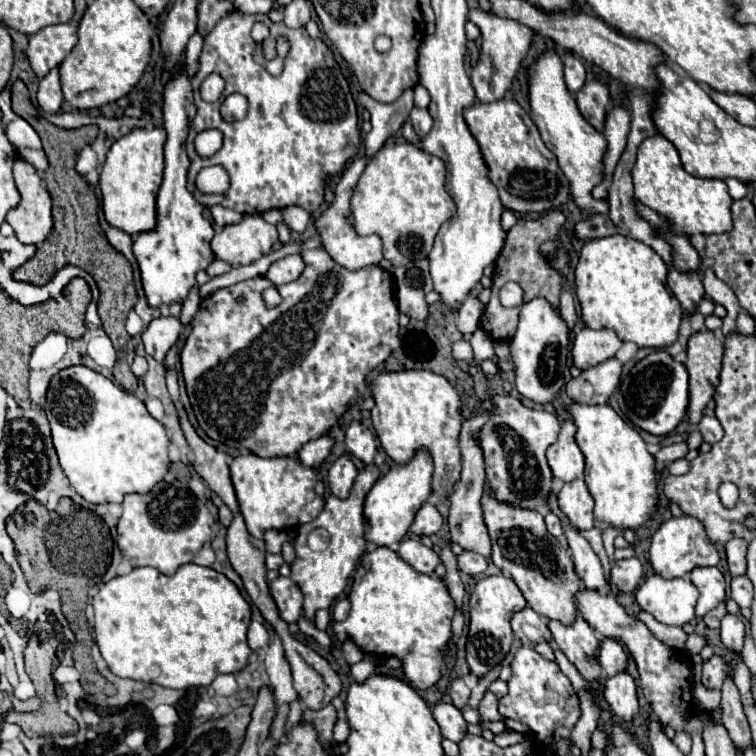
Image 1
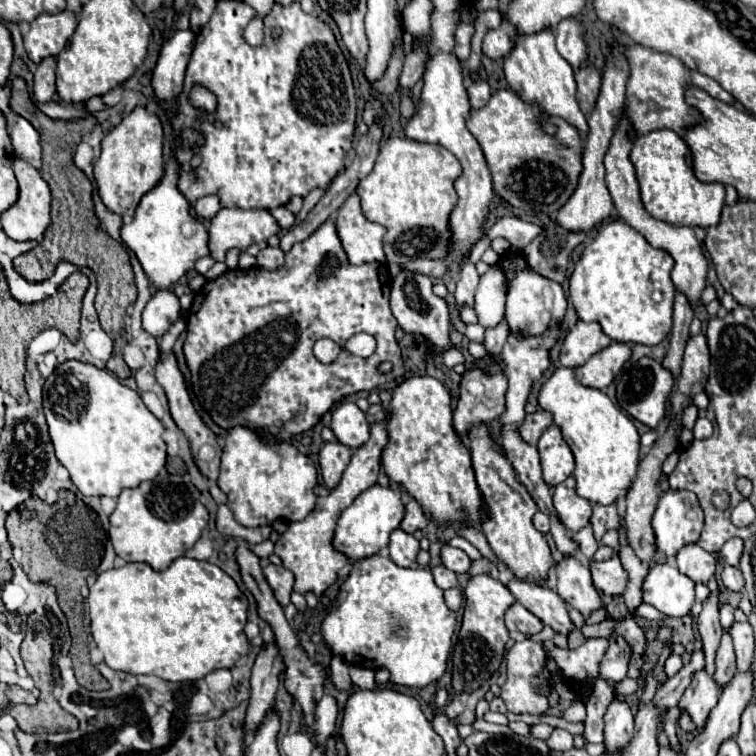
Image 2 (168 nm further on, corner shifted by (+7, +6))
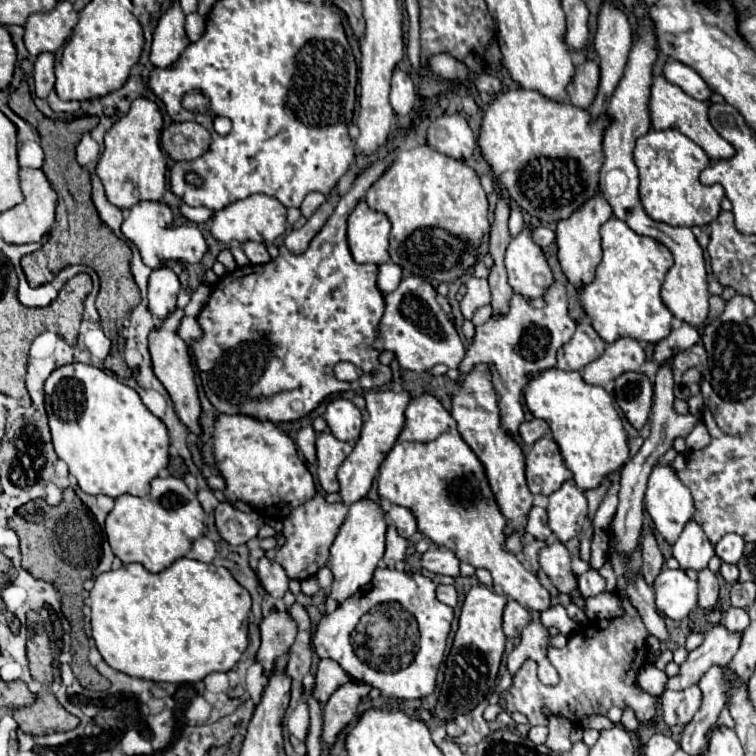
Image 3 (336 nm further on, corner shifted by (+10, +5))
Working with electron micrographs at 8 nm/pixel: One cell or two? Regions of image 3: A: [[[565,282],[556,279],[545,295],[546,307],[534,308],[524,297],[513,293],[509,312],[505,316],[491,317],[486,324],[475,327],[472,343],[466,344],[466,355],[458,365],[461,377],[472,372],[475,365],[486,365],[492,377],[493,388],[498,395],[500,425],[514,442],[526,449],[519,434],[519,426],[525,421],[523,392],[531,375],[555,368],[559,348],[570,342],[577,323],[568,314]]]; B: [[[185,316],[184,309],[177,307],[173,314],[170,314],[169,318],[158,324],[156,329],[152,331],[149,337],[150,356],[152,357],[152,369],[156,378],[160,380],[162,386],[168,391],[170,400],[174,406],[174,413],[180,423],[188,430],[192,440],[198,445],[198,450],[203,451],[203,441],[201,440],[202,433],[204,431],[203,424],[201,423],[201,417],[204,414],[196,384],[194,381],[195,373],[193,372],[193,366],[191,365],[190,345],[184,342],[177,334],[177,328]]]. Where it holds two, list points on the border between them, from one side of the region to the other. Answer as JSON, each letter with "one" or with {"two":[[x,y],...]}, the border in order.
{"A":"one","B":"one"}

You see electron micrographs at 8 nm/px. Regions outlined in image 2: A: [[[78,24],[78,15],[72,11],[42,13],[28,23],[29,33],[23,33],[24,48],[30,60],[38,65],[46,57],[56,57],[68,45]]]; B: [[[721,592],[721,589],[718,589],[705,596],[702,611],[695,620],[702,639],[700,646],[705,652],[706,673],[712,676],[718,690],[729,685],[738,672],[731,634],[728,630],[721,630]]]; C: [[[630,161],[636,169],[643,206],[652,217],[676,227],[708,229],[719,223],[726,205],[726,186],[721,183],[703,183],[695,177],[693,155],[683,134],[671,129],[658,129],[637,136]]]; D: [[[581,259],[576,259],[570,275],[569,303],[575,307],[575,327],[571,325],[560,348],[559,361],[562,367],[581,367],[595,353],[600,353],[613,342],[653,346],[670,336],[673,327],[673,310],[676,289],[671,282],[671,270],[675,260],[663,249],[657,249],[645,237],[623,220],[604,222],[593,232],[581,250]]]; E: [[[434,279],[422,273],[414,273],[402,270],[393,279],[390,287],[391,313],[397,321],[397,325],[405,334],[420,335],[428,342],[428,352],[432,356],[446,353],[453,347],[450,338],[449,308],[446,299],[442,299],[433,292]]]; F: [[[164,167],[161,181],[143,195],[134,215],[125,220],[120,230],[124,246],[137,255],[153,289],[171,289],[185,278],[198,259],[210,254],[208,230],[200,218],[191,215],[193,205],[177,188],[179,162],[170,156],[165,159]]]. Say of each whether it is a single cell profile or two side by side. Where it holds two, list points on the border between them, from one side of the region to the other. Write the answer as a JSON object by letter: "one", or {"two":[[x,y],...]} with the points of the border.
{"A":"one","B":{"two":[[724,630],[715,651],[714,672],[712,675]]},"C":"one","D":{"two":[[576,319],[595,321],[614,341]]},"E":"one","F":"one"}

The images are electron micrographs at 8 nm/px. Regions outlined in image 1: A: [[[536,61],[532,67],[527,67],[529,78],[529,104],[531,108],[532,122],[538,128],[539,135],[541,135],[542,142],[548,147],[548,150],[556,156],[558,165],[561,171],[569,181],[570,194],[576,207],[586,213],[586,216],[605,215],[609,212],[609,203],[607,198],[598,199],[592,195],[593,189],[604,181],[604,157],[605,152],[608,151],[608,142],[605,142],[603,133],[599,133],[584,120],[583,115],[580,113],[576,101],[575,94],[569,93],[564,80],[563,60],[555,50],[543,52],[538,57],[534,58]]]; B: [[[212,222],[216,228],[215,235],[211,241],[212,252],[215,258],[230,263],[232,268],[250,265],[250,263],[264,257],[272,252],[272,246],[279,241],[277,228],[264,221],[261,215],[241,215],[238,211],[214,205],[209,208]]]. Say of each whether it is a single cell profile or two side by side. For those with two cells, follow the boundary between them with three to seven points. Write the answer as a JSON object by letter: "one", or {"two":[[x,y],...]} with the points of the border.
{"A":"one","B":{"two":[[243,215],[238,222],[216,229]]}}

